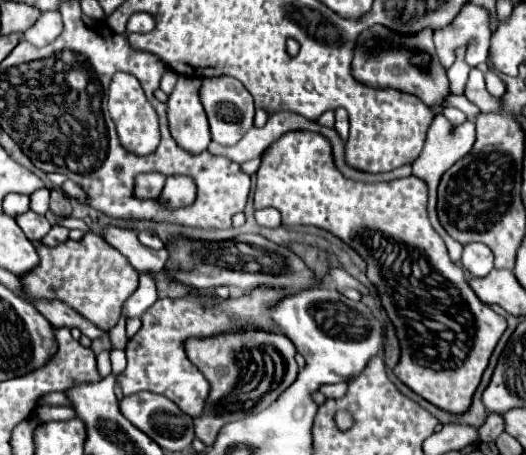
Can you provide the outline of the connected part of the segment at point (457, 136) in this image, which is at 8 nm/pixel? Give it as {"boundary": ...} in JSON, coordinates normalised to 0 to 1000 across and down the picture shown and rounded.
{"boundary":[[[827,248],[827,253],[831,253],[831,257],[823,262],[823,270],[816,275],[816,288],[812,288],[812,305],[808,305],[804,332],[800,332],[800,341],[797,341],[797,345],[789,349],[789,358],[785,358],[785,385],[797,389],[797,393],[804,393],[804,398],[812,398],[812,466],[816,481],[819,481],[819,495],[823,495],[823,503],[842,521],[842,530],[846,530],[846,538],[850,538],[850,547],[854,547],[857,574],[861,574],[861,578],[873,578],[880,538],[869,534],[869,530],[861,530],[861,525],[850,516],[850,508],[838,499],[838,490],[835,490],[831,475],[831,413],[835,411],[835,393],[842,389],[842,380],[846,380],[861,358],[869,358],[876,345],[884,345],[884,341],[895,332],[895,323],[899,323],[899,314],[903,314],[903,270],[899,270],[899,266],[884,266],[884,270],[876,270],[876,275],[865,279],[865,275],[854,270],[850,257],[835,253],[835,248]]]}

